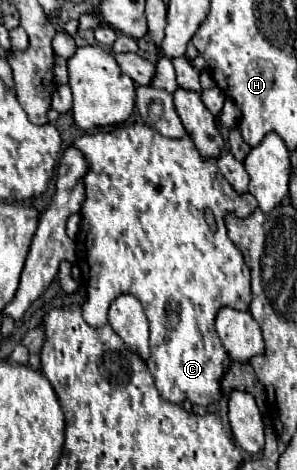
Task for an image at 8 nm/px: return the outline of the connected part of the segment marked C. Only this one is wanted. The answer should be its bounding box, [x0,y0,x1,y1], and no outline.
[73,124,257,406]

